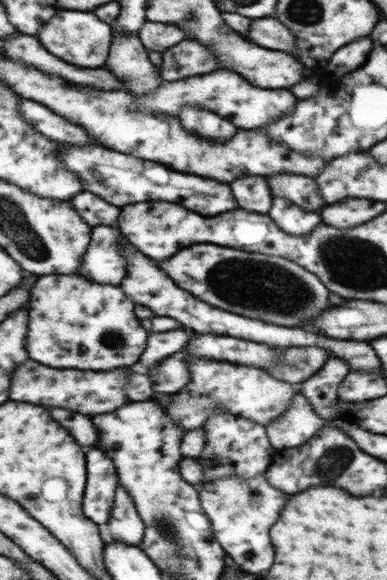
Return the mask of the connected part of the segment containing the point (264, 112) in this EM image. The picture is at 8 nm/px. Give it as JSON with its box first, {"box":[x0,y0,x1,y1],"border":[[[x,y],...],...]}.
{"box":[134,69,300,130],"border":[[[220,69],[207,75],[188,77],[179,81],[164,82],[154,94],[148,96],[134,96],[141,109],[178,117],[180,109],[186,104],[194,104],[202,109],[215,111],[221,117],[227,118],[237,129],[259,130],[263,126],[272,124],[295,111],[296,103],[300,99],[292,91],[285,89],[260,89],[250,83],[238,73]]]}

